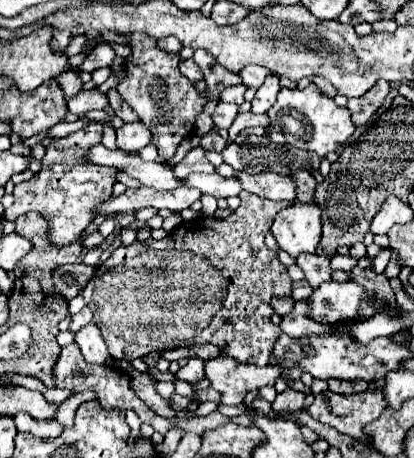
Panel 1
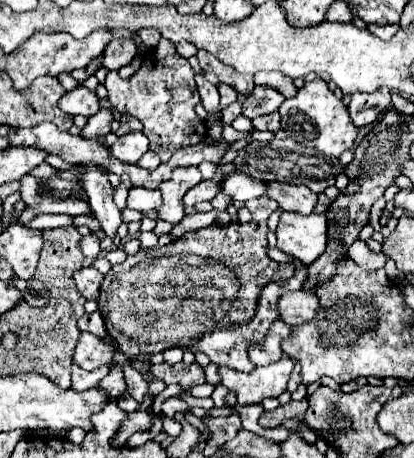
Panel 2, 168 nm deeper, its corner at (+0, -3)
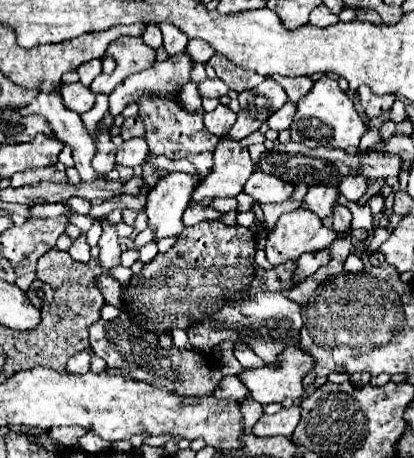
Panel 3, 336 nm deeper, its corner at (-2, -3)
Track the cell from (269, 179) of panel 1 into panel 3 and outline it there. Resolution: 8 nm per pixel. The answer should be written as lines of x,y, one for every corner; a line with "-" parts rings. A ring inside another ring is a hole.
323,184
311,186
303,198
303,206
323,220
333,214
333,208
337,206
337,196
339,196
337,186
323,186

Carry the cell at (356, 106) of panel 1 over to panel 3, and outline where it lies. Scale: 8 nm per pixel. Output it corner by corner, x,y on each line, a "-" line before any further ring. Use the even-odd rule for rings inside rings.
359,86
357,92
359,92
361,106
363,106
363,110
367,112
369,118
377,118
377,116
381,116
383,112
389,112
391,104
395,102
395,96
393,96
393,94
377,96
377,94
371,94
371,90
367,90
367,86

